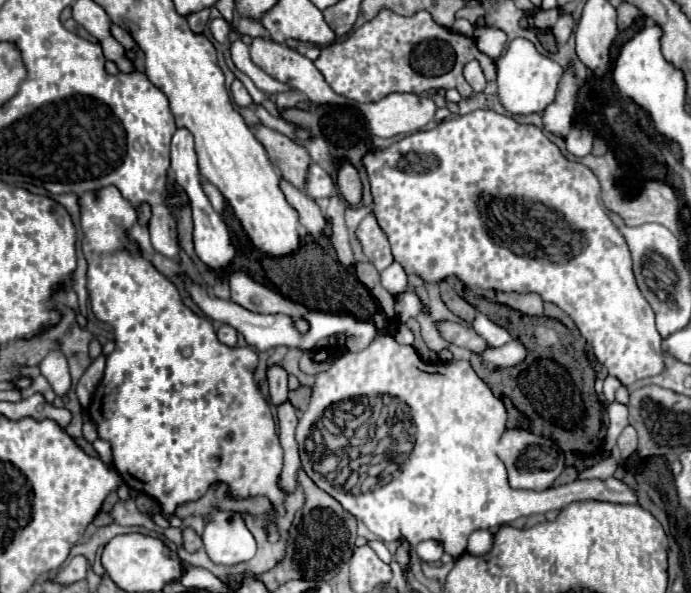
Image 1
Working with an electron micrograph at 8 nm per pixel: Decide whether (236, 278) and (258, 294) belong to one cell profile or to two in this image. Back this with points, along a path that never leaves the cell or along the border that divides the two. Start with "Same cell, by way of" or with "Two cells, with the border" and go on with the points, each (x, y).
Same cell, by way of (248, 288)

